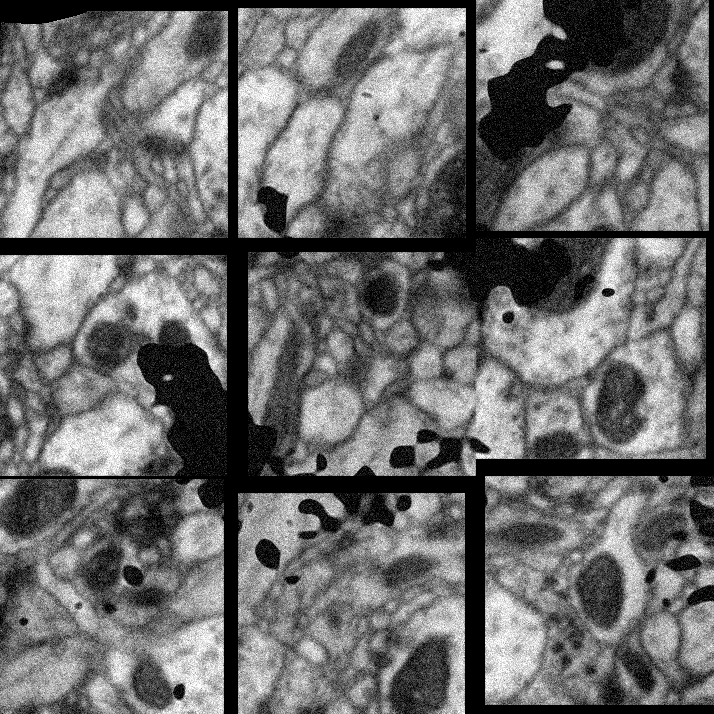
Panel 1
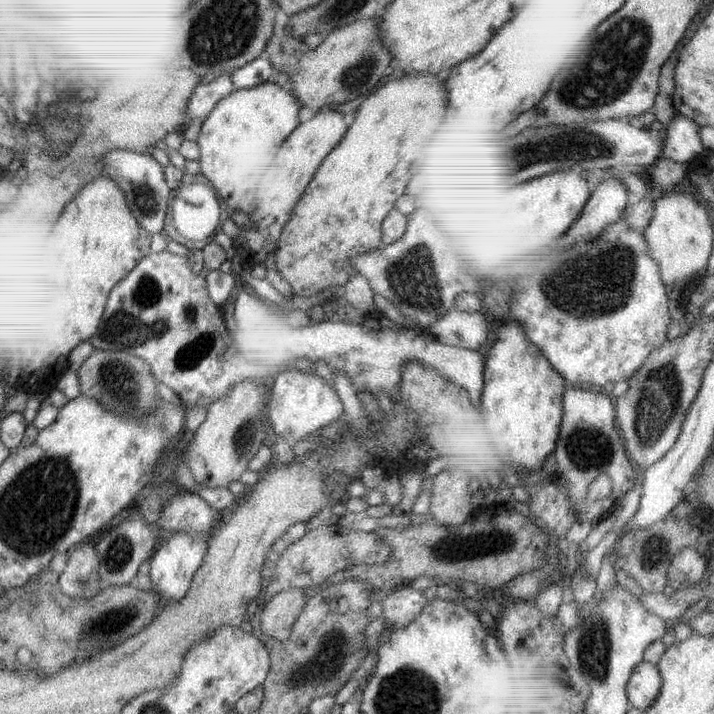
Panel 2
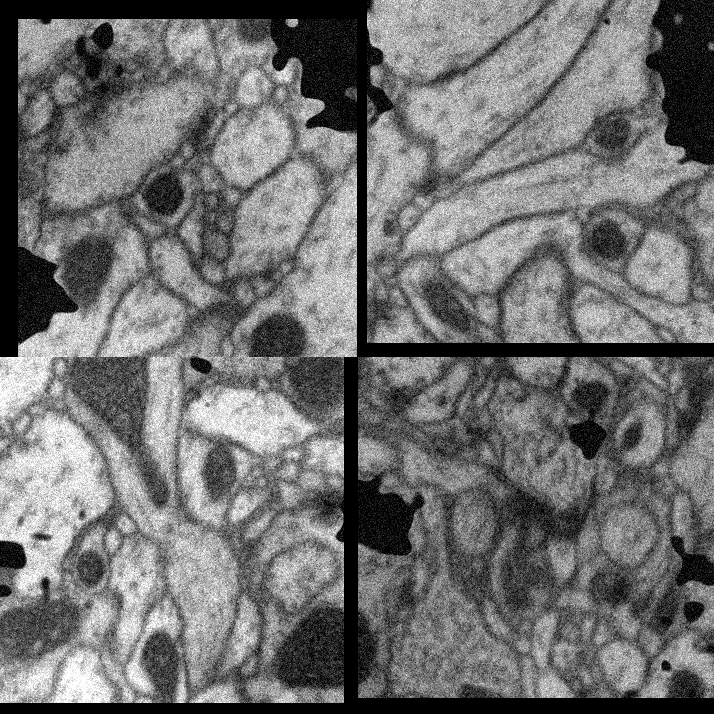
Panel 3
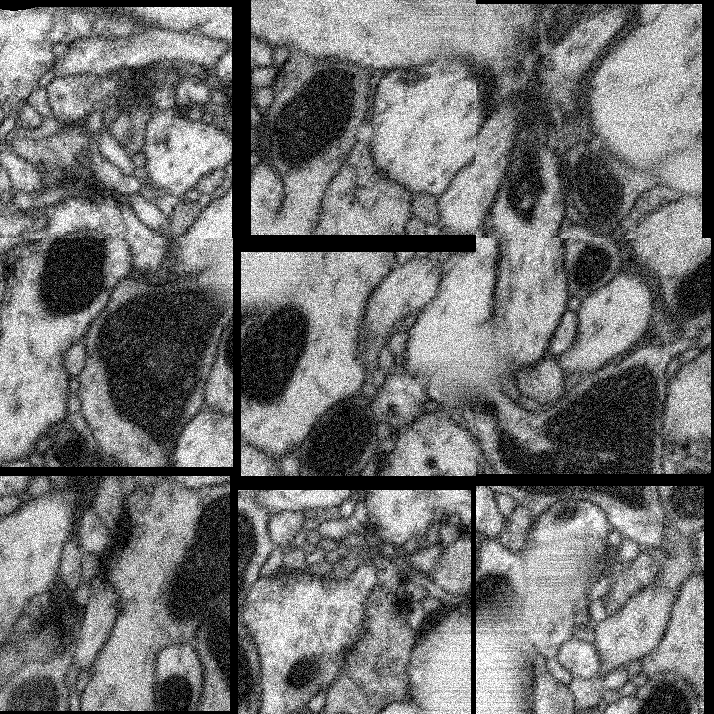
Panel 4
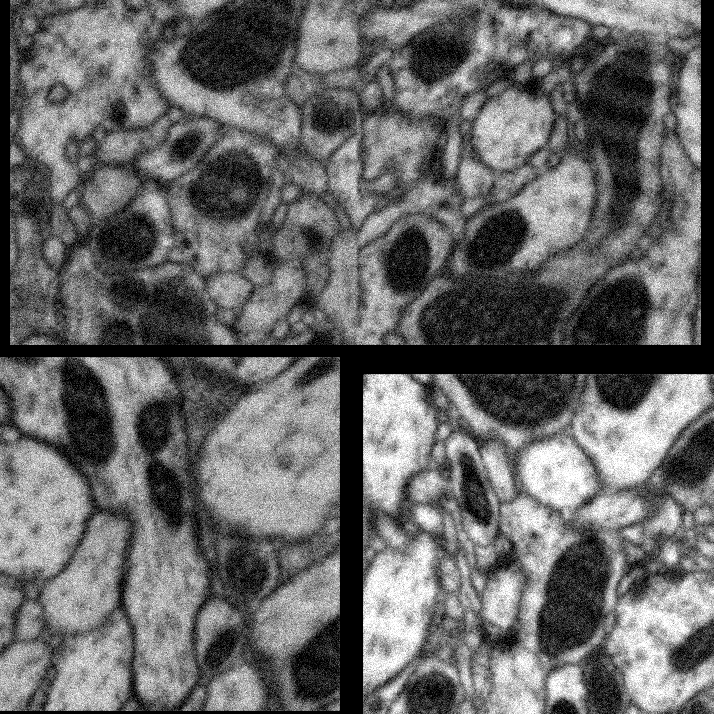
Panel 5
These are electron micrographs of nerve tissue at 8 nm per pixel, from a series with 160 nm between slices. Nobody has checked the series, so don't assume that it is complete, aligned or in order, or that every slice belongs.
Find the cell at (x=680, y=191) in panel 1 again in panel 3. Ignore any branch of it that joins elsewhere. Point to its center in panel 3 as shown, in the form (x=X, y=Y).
(x=661, y=272)

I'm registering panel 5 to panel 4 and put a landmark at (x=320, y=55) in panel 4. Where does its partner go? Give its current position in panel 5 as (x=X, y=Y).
(x=625, y=32)

